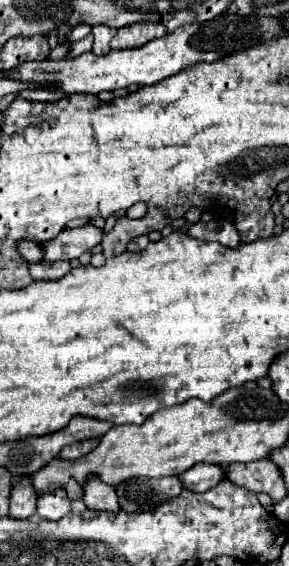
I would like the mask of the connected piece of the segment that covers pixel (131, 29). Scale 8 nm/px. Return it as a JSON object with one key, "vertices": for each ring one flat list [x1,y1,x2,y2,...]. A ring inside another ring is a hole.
{"vertices":[[139,22,139,24,129,24,117,30,117,34,111,40,111,48,123,50,123,48,139,48,147,44,149,40,165,36,167,30,163,24,155,22]]}

